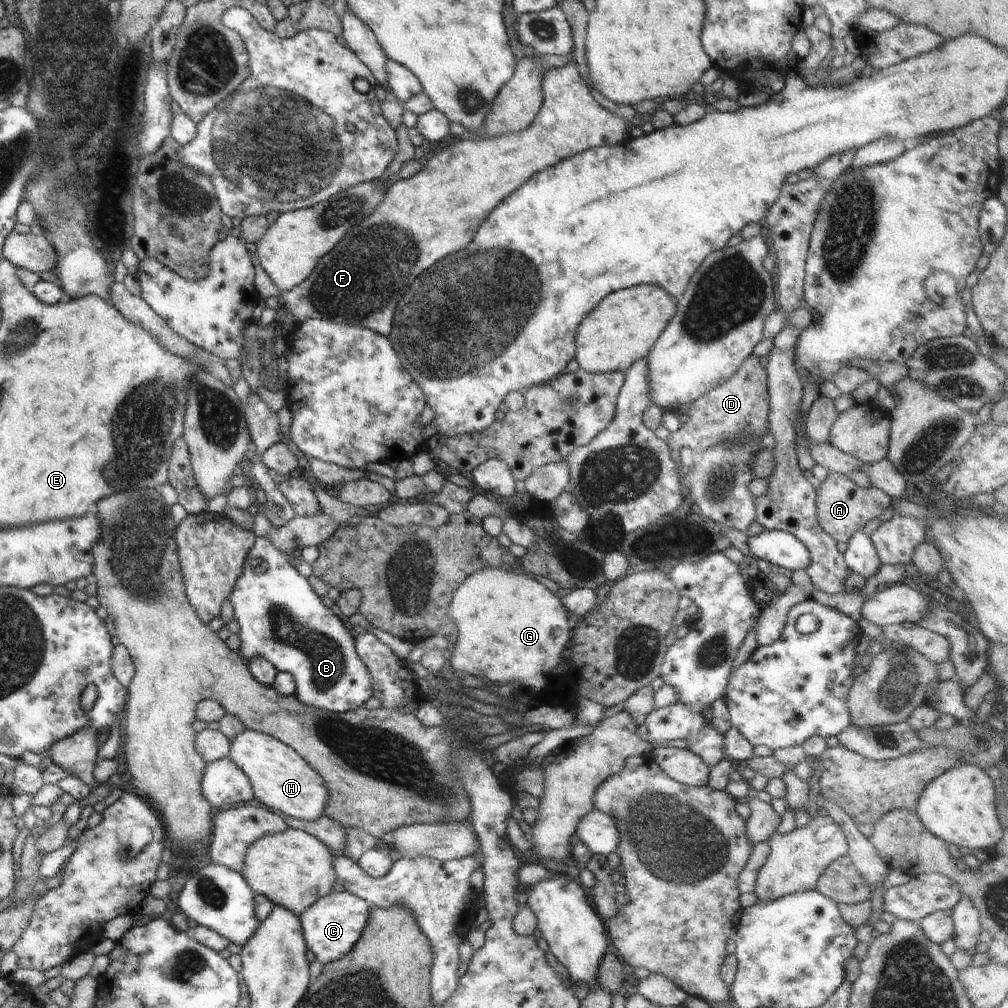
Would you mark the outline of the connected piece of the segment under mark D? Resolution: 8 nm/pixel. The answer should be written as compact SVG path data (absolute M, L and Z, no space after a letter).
M754 354L738 368L738 372L722 384L694 400L688 412L688 421L665 441L673 454L682 448L692 451L694 458L700 458L710 446L724 440L740 440L740 436L756 436L758 440L769 432L769 385L767 373Z

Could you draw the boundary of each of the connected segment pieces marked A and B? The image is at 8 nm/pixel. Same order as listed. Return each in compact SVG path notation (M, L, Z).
M828 473L822 483L816 485L816 507L819 526L836 542L848 543L850 536L861 530L874 518L880 519L884 510L892 505L891 498L882 490L860 488L845 475Z
M262 536L254 540L244 560L242 574L238 576L229 596L234 617L240 625L238 635L242 656L248 660L260 656L277 671L291 675L296 684L295 696L302 704L331 712L347 712L358 710L372 697L372 678L356 654L353 636L342 625L340 618L324 606L316 591L310 587L307 575L299 575L292 567L288 554L280 552L270 540Z

